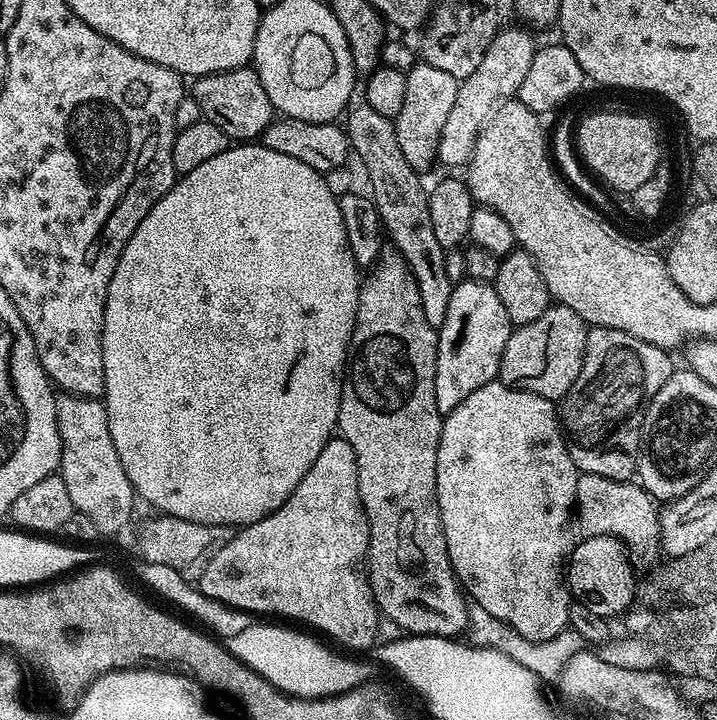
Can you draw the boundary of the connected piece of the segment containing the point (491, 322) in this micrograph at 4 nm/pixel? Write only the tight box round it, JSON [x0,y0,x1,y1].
[434,279,514,414]

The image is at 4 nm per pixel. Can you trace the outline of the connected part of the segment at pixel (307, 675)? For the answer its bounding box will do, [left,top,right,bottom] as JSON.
[226,622,374,699]

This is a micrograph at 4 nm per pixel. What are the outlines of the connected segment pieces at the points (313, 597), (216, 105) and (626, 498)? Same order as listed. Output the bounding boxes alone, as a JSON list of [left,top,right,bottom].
[[198,438,382,649],[194,66,274,142],[574,472,660,552]]

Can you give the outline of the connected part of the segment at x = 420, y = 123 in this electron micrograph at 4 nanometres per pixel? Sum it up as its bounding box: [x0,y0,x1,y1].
[394,63,460,170]

